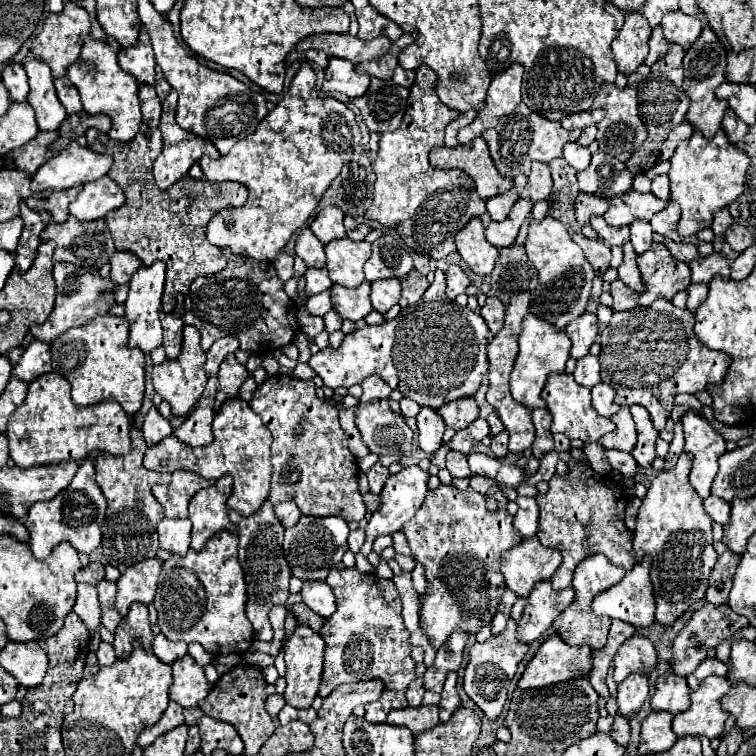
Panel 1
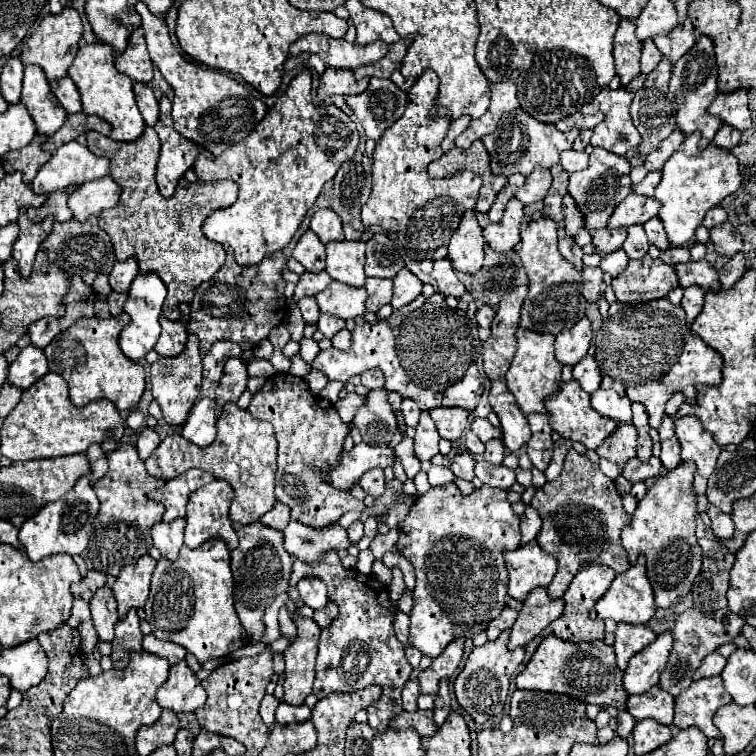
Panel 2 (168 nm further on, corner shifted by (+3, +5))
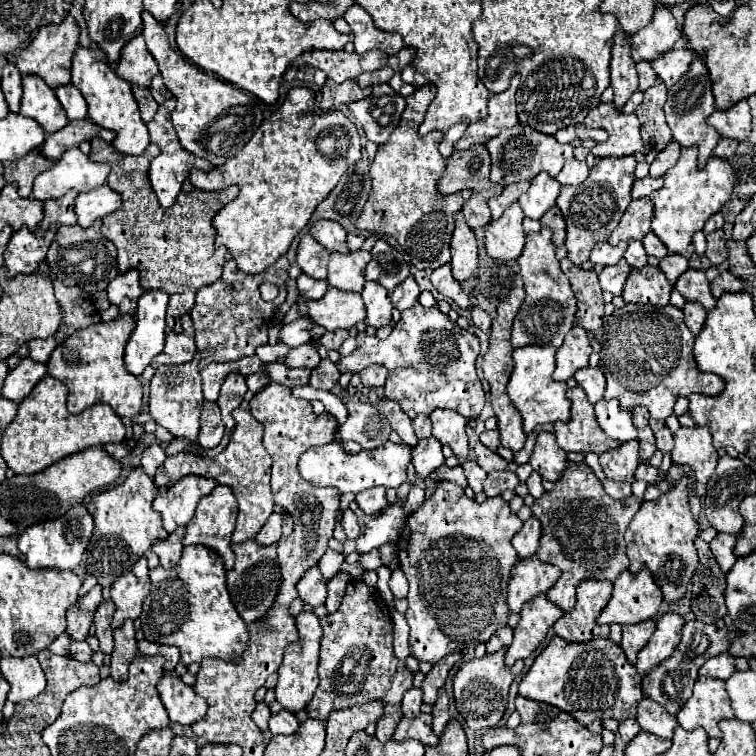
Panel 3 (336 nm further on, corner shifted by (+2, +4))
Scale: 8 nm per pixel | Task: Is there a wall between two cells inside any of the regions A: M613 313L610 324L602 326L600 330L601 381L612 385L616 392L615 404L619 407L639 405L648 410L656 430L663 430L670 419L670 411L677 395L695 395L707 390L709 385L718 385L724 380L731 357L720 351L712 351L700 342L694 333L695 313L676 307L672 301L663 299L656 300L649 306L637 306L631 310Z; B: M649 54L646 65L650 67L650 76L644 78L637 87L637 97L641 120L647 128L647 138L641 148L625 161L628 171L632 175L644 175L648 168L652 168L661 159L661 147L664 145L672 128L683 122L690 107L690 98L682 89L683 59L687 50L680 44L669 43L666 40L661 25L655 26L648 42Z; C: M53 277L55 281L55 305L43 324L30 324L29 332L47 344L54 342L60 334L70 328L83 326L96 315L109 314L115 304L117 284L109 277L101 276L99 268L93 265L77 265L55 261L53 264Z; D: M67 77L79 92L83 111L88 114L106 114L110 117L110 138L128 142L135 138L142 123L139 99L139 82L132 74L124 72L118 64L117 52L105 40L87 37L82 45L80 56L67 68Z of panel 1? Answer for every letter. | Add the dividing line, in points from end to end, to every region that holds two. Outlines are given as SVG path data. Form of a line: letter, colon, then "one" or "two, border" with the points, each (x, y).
A: one
B: two, border (670, 43), (664, 54), (650, 67)
C: one
D: one

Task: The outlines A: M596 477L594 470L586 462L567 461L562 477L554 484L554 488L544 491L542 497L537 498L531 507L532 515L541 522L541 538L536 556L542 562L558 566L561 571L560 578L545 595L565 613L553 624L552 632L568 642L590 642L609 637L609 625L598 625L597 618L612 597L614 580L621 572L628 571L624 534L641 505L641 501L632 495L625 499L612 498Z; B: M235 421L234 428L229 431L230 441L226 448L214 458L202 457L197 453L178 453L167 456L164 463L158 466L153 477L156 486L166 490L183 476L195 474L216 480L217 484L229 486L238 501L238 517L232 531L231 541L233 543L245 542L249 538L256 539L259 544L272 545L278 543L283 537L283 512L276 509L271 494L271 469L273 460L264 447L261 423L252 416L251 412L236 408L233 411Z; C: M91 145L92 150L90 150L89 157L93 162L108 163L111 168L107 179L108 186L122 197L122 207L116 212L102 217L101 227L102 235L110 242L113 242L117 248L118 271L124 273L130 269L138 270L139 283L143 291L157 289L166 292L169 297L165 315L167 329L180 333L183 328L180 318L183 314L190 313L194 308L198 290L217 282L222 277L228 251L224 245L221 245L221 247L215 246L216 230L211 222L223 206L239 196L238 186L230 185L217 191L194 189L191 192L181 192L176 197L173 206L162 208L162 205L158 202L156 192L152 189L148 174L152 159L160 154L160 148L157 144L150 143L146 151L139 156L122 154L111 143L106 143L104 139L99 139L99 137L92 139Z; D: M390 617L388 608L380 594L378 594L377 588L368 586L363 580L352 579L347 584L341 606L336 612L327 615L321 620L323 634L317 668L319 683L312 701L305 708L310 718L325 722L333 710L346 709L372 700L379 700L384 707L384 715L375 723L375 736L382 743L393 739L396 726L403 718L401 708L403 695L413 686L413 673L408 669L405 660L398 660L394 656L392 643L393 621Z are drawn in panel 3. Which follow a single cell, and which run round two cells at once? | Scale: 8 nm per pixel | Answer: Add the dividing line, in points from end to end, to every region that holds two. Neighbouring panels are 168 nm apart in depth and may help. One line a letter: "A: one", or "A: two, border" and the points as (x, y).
A: two, border (612, 583), (604, 578), (584, 578), (574, 590), (575, 601), (573, 607), (565, 613)
B: two, border (276, 509), (261, 525), (261, 528), (255, 534), (255, 538)
C: one
D: one

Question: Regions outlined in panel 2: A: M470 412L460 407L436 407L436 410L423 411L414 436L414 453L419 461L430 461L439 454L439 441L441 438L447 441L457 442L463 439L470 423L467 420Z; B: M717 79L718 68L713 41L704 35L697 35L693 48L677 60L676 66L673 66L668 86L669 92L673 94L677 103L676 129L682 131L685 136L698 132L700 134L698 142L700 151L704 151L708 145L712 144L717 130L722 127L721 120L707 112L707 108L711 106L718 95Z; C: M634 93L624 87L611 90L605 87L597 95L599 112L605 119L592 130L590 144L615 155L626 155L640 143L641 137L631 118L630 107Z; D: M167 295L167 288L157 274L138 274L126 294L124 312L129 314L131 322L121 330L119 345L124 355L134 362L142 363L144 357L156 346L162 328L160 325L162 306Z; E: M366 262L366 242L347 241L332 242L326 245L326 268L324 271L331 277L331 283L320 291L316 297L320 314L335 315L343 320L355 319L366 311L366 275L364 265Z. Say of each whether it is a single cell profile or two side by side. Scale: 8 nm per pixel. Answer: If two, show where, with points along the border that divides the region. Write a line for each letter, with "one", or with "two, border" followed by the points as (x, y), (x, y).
A: two, border (428, 411), (428, 415), (434, 422), (438, 434), (442, 437)
B: one
C: one
D: one
E: two, border (331, 280), (339, 280), (345, 284), (363, 288)

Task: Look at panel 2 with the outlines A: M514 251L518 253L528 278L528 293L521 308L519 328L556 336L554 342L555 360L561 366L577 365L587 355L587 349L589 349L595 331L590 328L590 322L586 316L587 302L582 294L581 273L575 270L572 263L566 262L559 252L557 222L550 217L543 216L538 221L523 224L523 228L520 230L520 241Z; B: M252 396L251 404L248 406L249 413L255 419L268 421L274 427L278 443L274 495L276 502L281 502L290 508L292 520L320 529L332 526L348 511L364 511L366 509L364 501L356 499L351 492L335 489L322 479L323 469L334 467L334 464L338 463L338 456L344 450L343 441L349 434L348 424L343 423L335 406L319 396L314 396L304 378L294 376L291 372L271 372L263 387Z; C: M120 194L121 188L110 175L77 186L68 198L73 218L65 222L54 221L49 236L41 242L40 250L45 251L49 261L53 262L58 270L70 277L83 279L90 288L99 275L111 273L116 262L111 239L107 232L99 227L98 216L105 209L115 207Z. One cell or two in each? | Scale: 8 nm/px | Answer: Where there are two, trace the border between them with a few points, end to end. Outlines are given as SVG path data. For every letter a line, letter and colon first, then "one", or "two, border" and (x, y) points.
A: two, border (585, 316), (569, 328), (561, 330), (556, 336)
B: one
C: two, border (97, 216), (92, 215), (85, 222), (80, 222), (73, 218)

